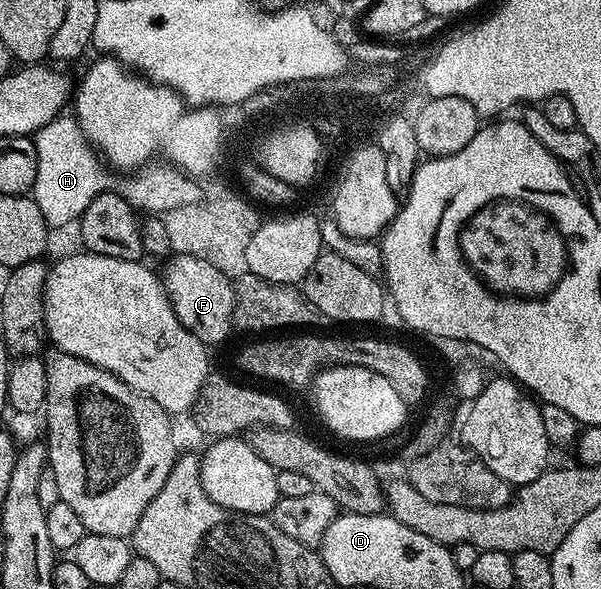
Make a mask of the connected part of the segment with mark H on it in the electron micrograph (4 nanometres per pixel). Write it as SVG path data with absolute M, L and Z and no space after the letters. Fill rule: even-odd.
M71 116L65 117L56 117L53 122L39 128L33 136L37 150L37 178L34 179L31 197L40 207L41 216L45 218L47 226L53 230L76 223L83 215L85 207L89 206L97 194L108 192L114 187L111 176L113 174L102 164L100 157L88 143L87 137L80 130L78 121Z

